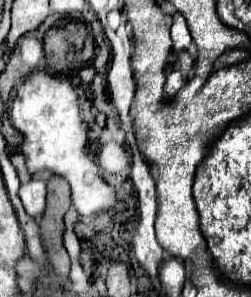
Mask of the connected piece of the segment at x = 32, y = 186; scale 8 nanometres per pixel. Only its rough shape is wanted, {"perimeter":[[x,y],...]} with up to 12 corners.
{"perimeter":[[30,179],[20,187],[26,213],[40,221],[46,183]]}

